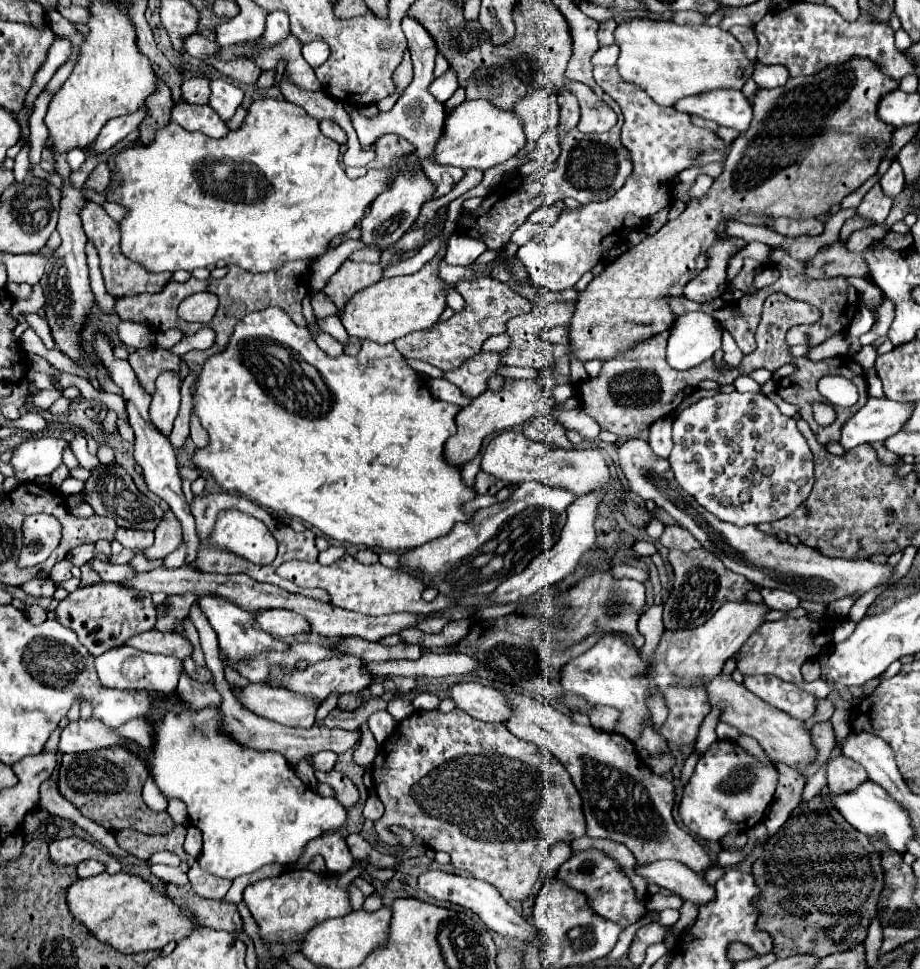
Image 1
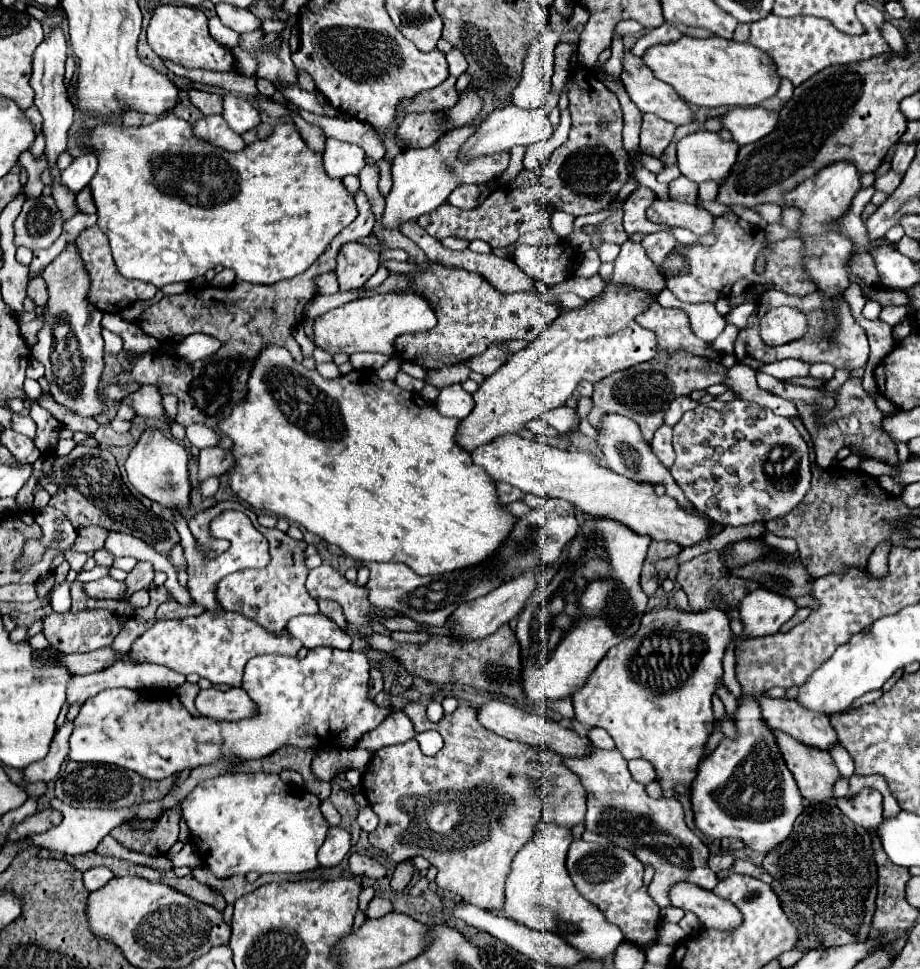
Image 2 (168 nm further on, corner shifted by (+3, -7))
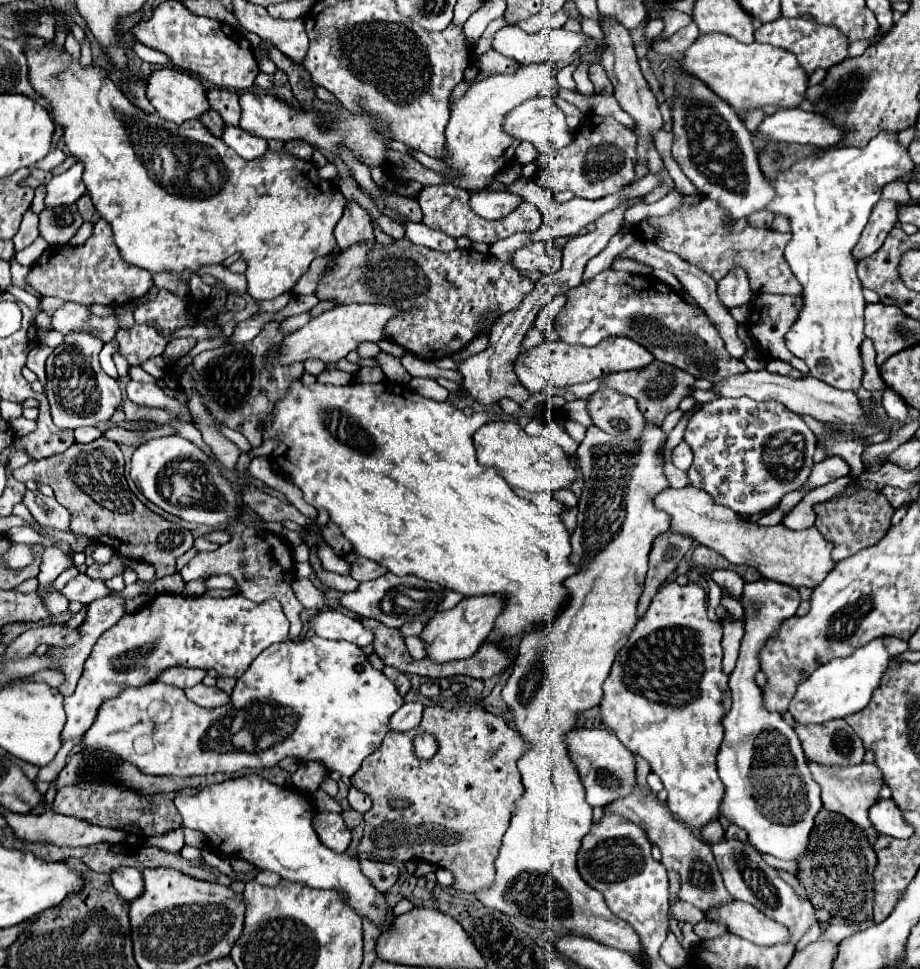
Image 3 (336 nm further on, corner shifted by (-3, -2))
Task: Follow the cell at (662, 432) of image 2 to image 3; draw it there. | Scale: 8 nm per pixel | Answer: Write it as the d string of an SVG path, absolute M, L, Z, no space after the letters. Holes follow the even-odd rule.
M684 441L674 447L674 451L672 451L672 461L674 461L674 465L676 465L678 469L682 469L682 471L686 471L686 469L690 467L690 463L692 463L692 451L690 451L690 447L688 447Z

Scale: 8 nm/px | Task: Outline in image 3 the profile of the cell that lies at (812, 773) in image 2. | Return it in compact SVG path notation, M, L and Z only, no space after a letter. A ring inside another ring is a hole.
M808 759L808 769L812 773L812 779L820 785L822 789L822 803L824 803L824 809L830 809L830 811L836 811L836 813L842 813L844 817L848 817L850 821L854 821L856 825L862 825L870 837L870 841L874 841L878 837L878 833L874 831L874 827L870 825L870 819L868 819L868 809L874 801L878 801L878 791L880 791L880 785L884 783L882 779L882 773L880 769L870 763L862 763L862 765L848 765L848 767L838 767L838 765L822 765L822 763L816 763L816 761L810 761Z

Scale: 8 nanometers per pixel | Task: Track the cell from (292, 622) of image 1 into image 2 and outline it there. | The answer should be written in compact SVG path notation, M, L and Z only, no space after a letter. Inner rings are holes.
M320 612L314 616L292 618L286 626L286 634L298 638L306 648L332 646L332 648L348 650L352 646L352 638L342 628L338 628L334 620L330 620Z

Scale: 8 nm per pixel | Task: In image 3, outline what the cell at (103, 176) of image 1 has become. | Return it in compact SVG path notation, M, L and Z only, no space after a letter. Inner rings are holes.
M82 195L82 197L76 201L76 205L78 205L78 211L80 211L80 215L82 215L84 221L96 223L96 221L100 219L100 217L98 217L98 211L94 209L94 205L92 205L92 201L90 201L90 195Z

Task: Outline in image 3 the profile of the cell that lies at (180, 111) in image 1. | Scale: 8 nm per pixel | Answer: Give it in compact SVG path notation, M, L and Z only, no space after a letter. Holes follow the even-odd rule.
M224 125L224 129L222 129L222 141L228 147L232 147L244 159L262 157L262 153L266 153L266 149L268 149L266 139L254 137L250 133L246 133L244 129L238 129L238 127L232 127L232 125Z

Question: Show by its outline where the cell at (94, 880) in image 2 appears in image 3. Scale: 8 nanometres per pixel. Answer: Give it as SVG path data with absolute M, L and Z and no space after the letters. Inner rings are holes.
M120 867L110 871L110 881L112 887L118 889L118 893L126 899L132 901L132 897L138 897L142 893L142 873L132 867Z

